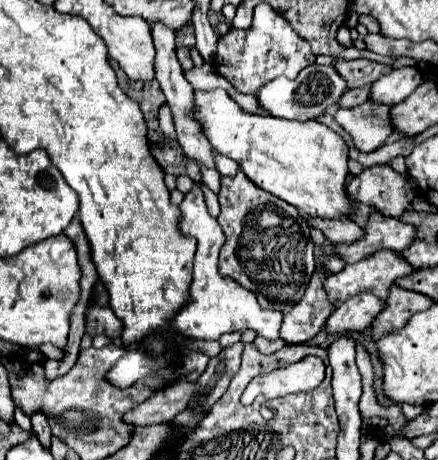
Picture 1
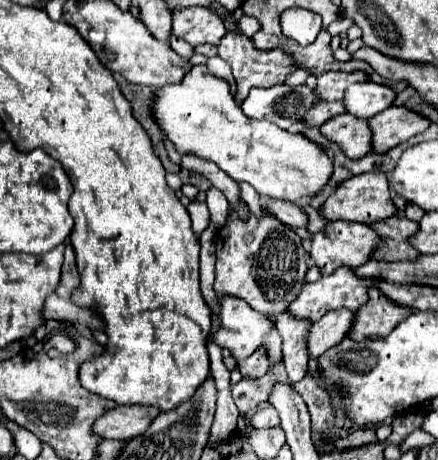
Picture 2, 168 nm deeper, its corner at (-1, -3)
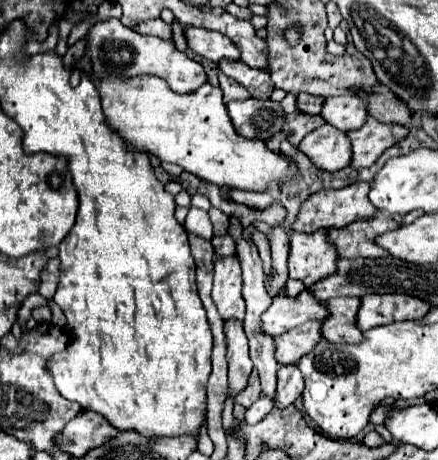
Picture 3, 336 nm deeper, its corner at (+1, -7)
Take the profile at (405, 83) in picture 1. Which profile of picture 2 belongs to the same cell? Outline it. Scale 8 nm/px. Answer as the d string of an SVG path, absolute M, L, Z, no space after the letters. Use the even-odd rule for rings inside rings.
M365 81L351 85L345 91L343 105L345 105L345 113L355 115L359 119L371 119L373 115L391 107L393 99L395 99L395 91L389 89L387 85Z

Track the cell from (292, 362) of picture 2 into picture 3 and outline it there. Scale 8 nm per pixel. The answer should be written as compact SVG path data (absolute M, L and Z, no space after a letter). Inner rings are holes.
M281 365L275 407L279 409L289 407L301 395L301 391L303 391L303 375L297 369L297 365Z

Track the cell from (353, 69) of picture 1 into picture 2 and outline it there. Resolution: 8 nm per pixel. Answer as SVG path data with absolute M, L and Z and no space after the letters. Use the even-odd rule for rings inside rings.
M329 71L317 77L317 97L323 101L339 101L343 99L343 93L349 85L355 81L365 81L365 75L361 71L345 73L345 71Z

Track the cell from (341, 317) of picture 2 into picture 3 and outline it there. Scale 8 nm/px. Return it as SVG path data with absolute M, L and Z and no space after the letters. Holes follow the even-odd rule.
M307 321L283 335L275 337L277 345L277 361L287 365L287 363L299 363L303 355L315 349L315 345L321 341L321 325L323 321Z

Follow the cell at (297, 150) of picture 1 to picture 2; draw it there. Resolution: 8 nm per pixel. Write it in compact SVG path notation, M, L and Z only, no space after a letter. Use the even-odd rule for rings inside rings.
M203 65L193 67L179 85L161 87L153 93L153 119L181 155L197 155L205 161L213 161L231 179L247 181L251 187L255 187L259 195L271 199L301 203L301 199L317 195L333 173L333 161L327 157L325 151L321 151L319 145L315 145L313 141L305 139L299 133L293 135L289 131L283 131L277 125L267 123L265 119L261 121L249 119L229 93L229 83L213 75Z

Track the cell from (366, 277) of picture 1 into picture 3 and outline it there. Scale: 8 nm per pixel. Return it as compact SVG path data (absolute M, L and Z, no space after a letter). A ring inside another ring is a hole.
M305 289L297 297L289 297L285 293L273 299L273 305L263 313L263 331L269 335L281 335L283 331L295 329L299 323L307 319L327 319L329 309L321 299L313 295L313 291Z

